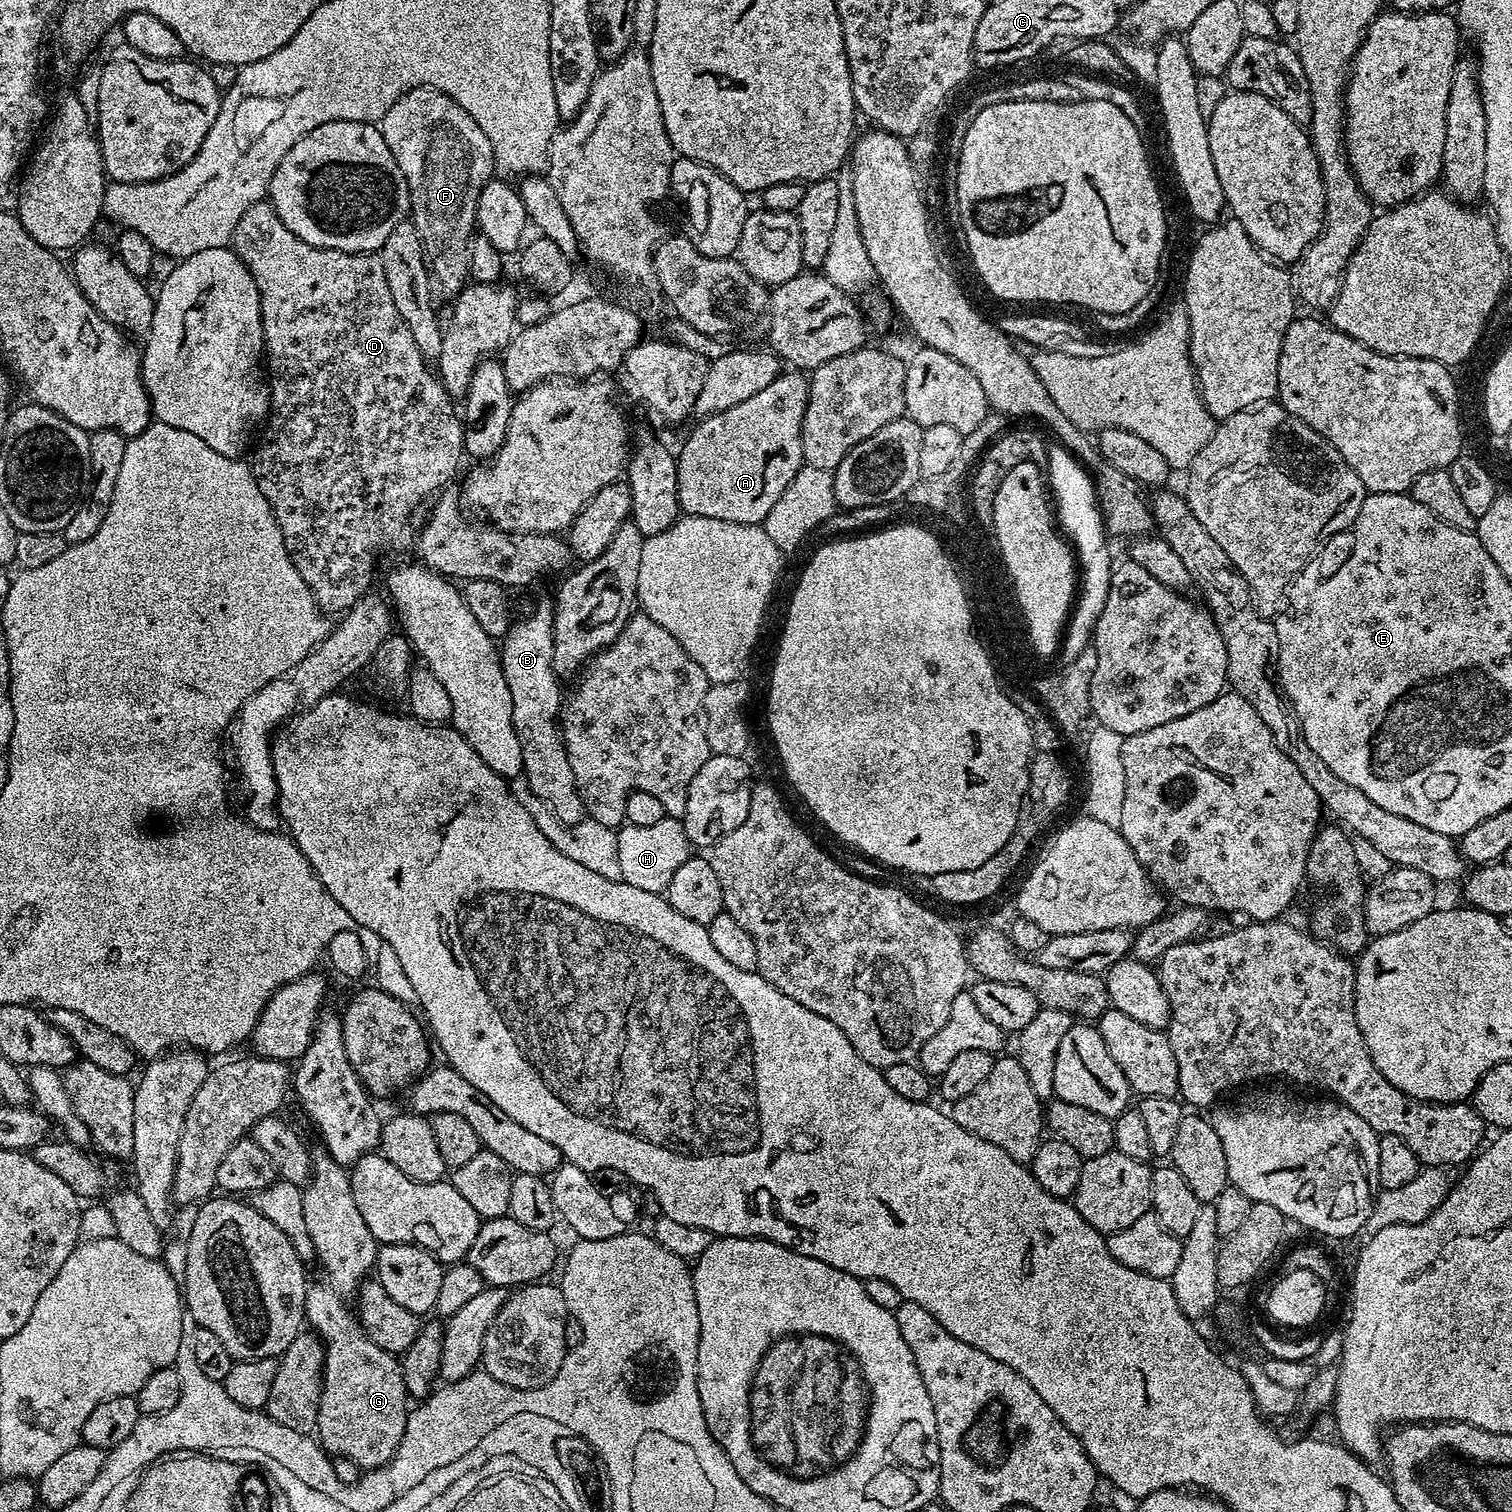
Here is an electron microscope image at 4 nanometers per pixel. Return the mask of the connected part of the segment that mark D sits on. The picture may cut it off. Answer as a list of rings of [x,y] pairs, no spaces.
[[[267,199],[254,202],[254,206],[250,206],[250,210],[246,210],[246,214],[242,214],[242,218],[238,218],[238,226],[232,231],[230,247],[235,252],[236,257],[240,259],[250,270],[250,274],[254,278],[254,282],[260,291],[260,309],[262,310],[262,322],[264,323],[264,355],[266,357],[266,372],[270,380],[270,415],[267,417],[266,423],[263,425],[264,437],[260,440],[260,445],[256,448],[256,453],[250,459],[250,467],[254,478],[258,482],[258,490],[262,490],[262,494],[270,502],[274,518],[278,522],[278,526],[282,530],[282,538],[286,542],[286,550],[292,556],[294,566],[298,570],[298,574],[302,574],[302,582],[306,582],[306,586],[312,590],[312,596],[316,600],[320,611],[325,614],[343,614],[349,608],[353,608],[363,596],[369,595],[372,584],[372,555],[375,554],[376,548],[388,548],[391,544],[404,544],[413,539],[414,528],[412,532],[412,515],[416,512],[416,507],[423,500],[431,501],[441,490],[447,489],[448,484],[452,480],[452,475],[456,472],[456,467],[460,464],[460,459],[465,459],[464,451],[464,425],[461,417],[452,409],[454,404],[453,397],[449,396],[447,390],[441,384],[439,377],[435,371],[430,369],[429,361],[418,350],[418,346],[414,346],[414,338],[410,335],[410,330],[406,326],[406,322],[402,322],[402,314],[398,314],[398,306],[394,306],[394,297],[390,295],[390,286],[386,286],[386,270],[382,270],[382,262],[379,255],[369,254],[367,252],[343,252],[342,250],[334,250],[333,248],[319,248],[318,246],[310,246],[306,242],[302,242],[302,238],[298,238],[298,234],[290,234],[290,230],[286,230],[286,226],[278,218],[278,214],[274,210],[274,206]]]

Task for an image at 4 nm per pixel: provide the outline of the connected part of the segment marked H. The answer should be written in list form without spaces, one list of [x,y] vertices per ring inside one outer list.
[[[666,816],[662,822],[653,826],[623,825],[618,831],[618,859],[621,861],[621,879],[624,883],[635,886],[638,890],[649,891],[650,893],[665,893],[668,889],[670,879],[674,871],[682,866],[684,861],[692,854],[692,845],[686,838],[683,821],[677,817]]]

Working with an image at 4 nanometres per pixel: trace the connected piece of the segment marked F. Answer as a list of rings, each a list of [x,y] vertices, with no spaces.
[[[415,88],[404,92],[402,98],[386,110],[378,127],[382,138],[386,138],[386,146],[390,146],[390,154],[394,154],[394,162],[398,162],[398,170],[402,170],[406,178],[412,203],[410,224],[416,230],[416,239],[422,245],[425,257],[430,261],[430,275],[439,287],[441,284],[449,292],[449,297],[455,298],[470,280],[470,245],[478,232],[476,211],[480,191],[496,172],[496,155],[492,153],[490,138],[482,134],[482,126],[478,126],[478,122],[474,122],[474,118],[470,118],[470,114],[466,114],[454,98],[433,88]]]

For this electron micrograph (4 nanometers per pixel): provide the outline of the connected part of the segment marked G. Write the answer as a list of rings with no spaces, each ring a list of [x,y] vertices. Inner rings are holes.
[[[327,1154],[313,1155],[312,1177],[303,1185],[302,1218],[306,1218],[306,1230],[310,1234],[310,1242],[316,1251],[315,1263],[320,1264],[320,1281],[309,1283],[306,1294],[304,1318],[307,1327],[322,1341],[324,1345],[324,1371],[320,1386],[320,1405],[316,1407],[316,1431],[318,1443],[329,1456],[349,1460],[357,1464],[360,1470],[380,1468],[392,1460],[394,1450],[398,1450],[398,1442],[402,1442],[402,1434],[406,1430],[410,1397],[400,1369],[399,1359],[393,1353],[382,1350],[372,1341],[360,1321],[356,1319],[353,1305],[354,1297],[359,1293],[361,1284],[369,1279],[376,1266],[376,1250],[378,1241],[370,1234],[362,1214],[358,1214],[358,1206],[354,1206],[352,1178],[345,1165],[334,1162]]]

